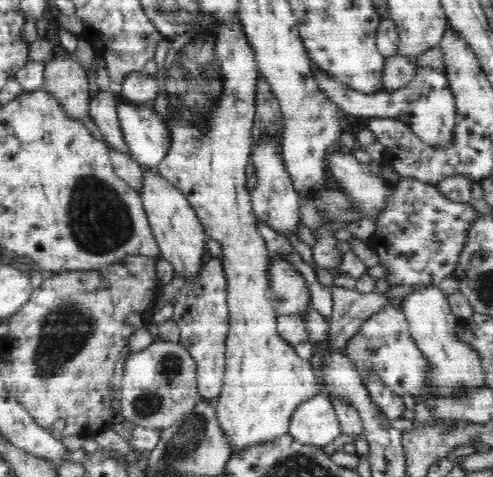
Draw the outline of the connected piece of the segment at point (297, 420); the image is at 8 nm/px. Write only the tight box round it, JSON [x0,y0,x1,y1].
[289,394,341,447]

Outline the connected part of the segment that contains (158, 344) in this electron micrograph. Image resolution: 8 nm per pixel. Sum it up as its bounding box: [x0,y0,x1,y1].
[120,339,200,429]

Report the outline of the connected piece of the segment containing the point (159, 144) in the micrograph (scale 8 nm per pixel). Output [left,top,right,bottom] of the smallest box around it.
[117,101,170,167]

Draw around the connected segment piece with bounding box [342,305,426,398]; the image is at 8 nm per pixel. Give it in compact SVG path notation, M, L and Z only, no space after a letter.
M394 305L372 314L360 326L360 330L348 340L342 351L356 363L356 369L360 371L364 385L365 378L370 373L374 373L384 381L386 387L400 396L412 394L416 398L425 386L425 359L409 333L404 313Z

